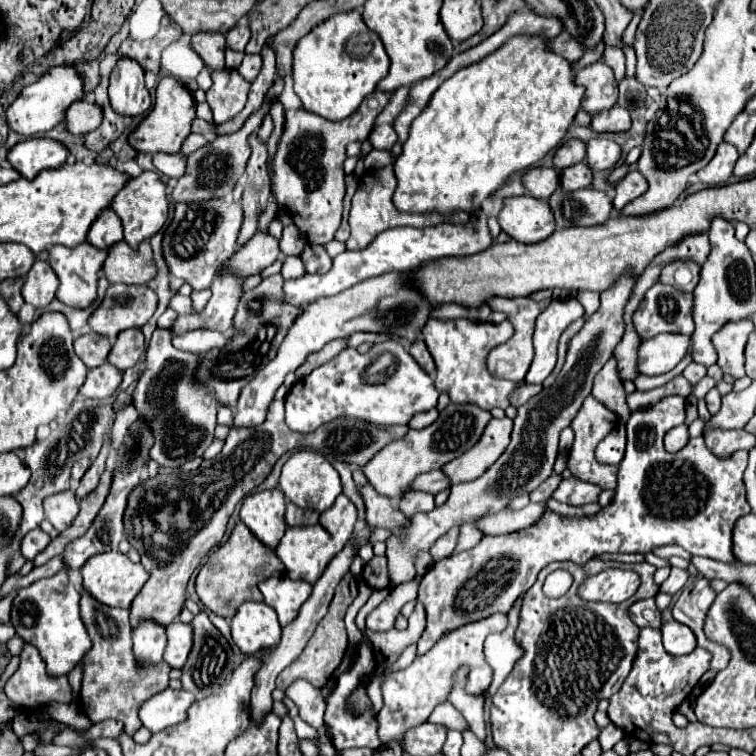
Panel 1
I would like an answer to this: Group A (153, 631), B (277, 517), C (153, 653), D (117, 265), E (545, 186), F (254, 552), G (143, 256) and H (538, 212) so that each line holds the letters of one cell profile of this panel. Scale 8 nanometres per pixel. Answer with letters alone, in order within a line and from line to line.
A C
B
D G
E
F
H

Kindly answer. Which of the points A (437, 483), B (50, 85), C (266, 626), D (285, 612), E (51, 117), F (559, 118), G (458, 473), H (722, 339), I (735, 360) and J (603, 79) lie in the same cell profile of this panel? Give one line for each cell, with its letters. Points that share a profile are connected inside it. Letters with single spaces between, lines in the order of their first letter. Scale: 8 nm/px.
A
B E
C
D
F
G
H I
J

